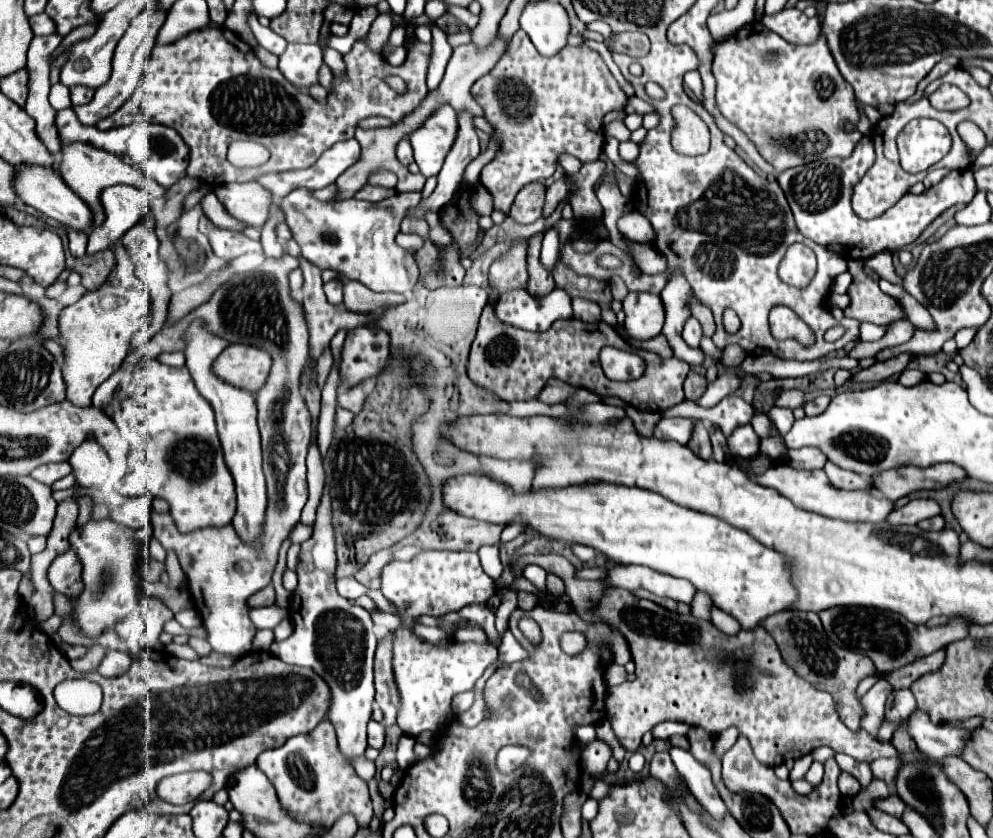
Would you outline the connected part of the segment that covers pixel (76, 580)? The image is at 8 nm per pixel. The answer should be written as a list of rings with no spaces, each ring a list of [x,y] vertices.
[[[72,549],[58,555],[50,567],[48,567],[48,581],[54,587],[54,591],[64,593],[66,597],[76,597],[82,591],[82,577],[80,577],[82,565],[80,559]]]

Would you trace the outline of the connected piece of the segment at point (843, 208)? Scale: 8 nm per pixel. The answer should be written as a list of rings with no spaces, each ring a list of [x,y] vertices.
[[[862,137],[848,159],[820,159],[816,163],[792,167],[778,175],[778,183],[786,193],[798,231],[804,237],[836,251],[844,259],[868,259],[880,251],[902,249],[904,245],[910,245],[940,213],[958,203],[968,205],[976,195],[976,185],[970,171],[950,171],[938,185],[926,189],[920,195],[906,193],[894,207],[884,211],[884,215],[874,221],[864,221],[852,211],[852,187],[872,167],[874,159],[876,155],[872,139]]]

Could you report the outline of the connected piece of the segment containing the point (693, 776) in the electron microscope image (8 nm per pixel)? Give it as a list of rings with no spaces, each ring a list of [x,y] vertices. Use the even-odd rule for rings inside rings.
[[[670,747],[670,757],[674,767],[678,769],[678,773],[684,777],[688,789],[692,791],[692,795],[714,815],[714,817],[722,817],[726,813],[726,805],[720,799],[712,777],[710,777],[710,769],[700,763],[698,759],[694,759],[694,755],[688,749],[682,747]]]

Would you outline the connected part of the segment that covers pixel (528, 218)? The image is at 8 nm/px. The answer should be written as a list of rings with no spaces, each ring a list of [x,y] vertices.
[[[528,183],[514,199],[510,217],[518,223],[534,223],[536,219],[542,217],[542,207],[544,207],[544,193],[546,185],[544,183]]]

